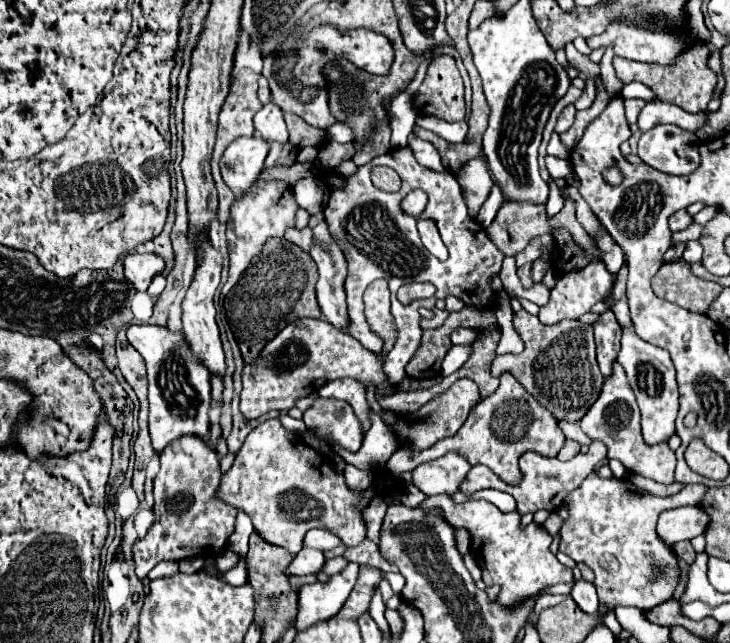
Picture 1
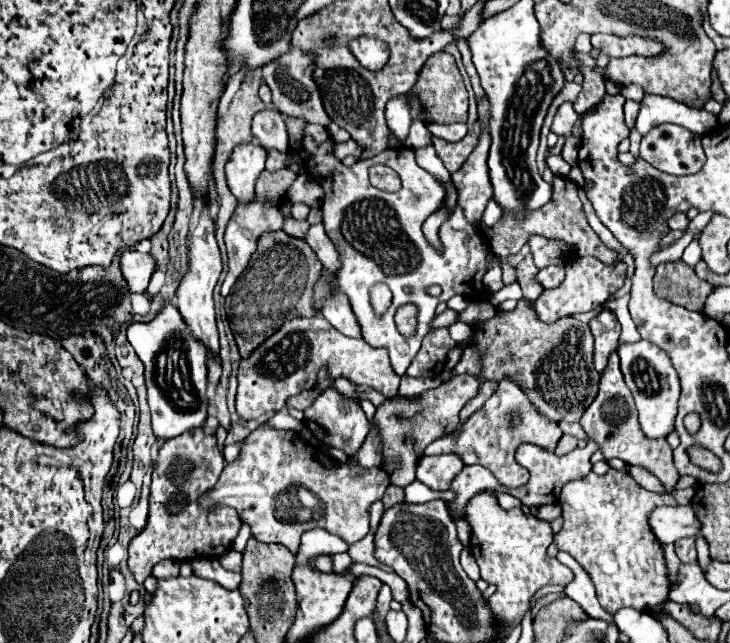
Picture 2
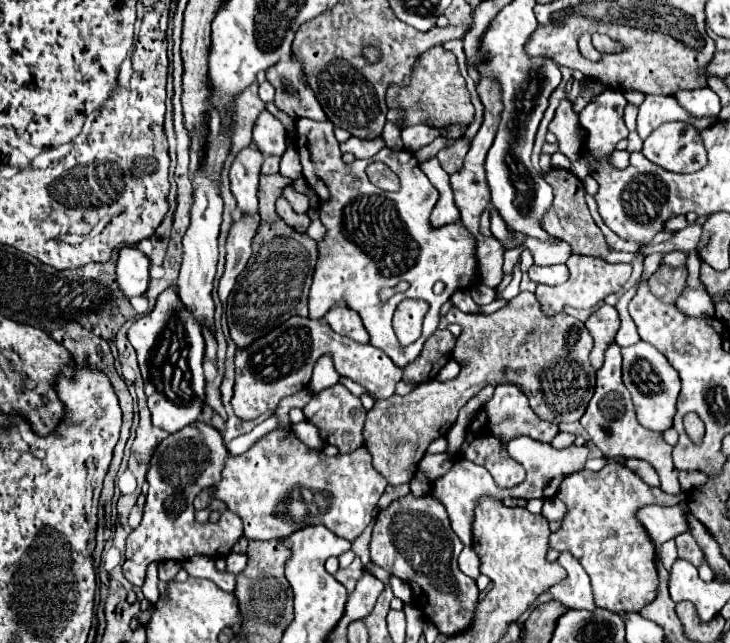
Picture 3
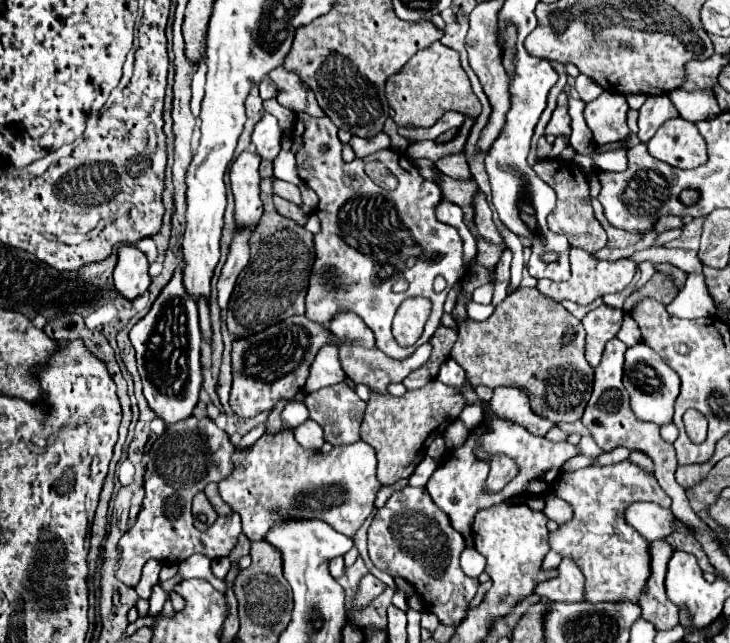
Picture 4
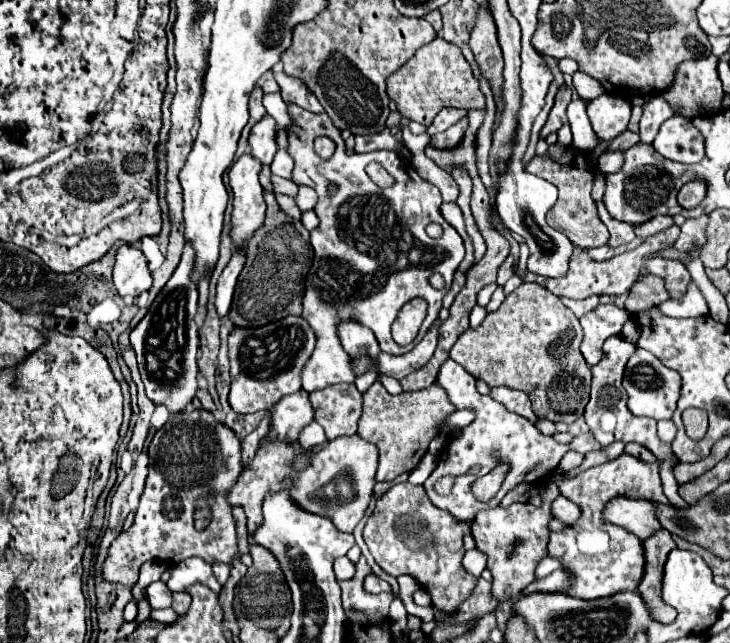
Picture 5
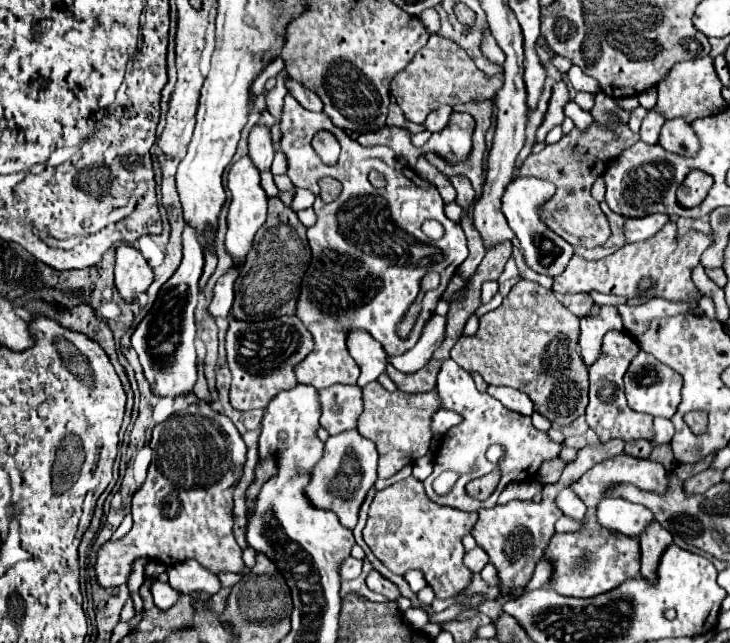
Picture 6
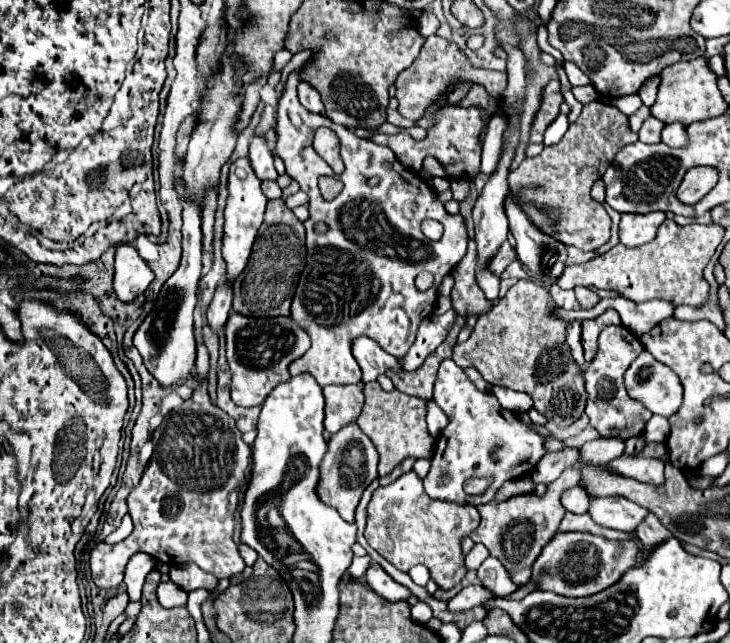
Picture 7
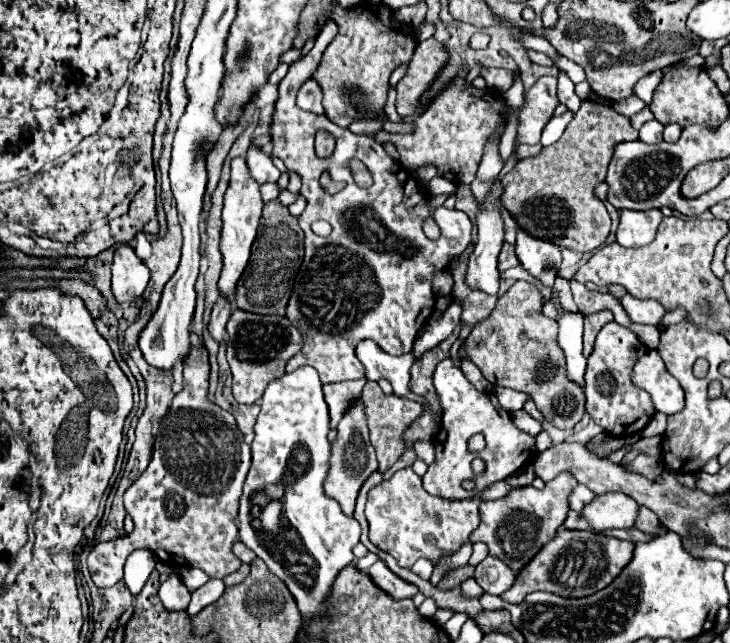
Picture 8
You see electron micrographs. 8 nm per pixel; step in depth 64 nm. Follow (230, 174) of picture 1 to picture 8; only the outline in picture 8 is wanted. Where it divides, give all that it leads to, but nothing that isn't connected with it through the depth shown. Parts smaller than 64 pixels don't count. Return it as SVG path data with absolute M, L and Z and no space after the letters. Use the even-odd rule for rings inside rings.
M234 158L232 160L232 176L230 176L230 186L226 190L224 196L224 210L222 210L222 240L220 240L220 252L224 258L224 268L222 268L222 276L218 282L218 288L224 296L234 296L234 288L238 278L242 276L248 258L250 258L250 248L252 242L256 238L258 232L258 224L260 224L260 214L262 214L262 196L260 196L260 186L258 182L250 176L250 170L246 168L246 160L244 158Z

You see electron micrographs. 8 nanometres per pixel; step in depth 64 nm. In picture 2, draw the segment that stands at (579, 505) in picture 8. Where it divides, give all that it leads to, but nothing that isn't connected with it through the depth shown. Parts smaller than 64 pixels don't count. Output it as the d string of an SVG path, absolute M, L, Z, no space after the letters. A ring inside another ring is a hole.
M548 504L548 506L542 506L538 512L536 512L536 518L542 518L546 522L552 522L554 518L558 518L562 514L562 508L560 504Z

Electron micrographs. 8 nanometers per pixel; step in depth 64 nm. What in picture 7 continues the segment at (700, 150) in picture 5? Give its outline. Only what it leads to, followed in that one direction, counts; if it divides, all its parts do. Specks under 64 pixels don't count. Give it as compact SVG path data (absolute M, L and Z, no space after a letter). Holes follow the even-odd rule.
M678 122L666 124L664 130L662 130L662 142L666 146L670 146L670 148L684 148L686 142L688 142L686 126L684 124L678 124Z

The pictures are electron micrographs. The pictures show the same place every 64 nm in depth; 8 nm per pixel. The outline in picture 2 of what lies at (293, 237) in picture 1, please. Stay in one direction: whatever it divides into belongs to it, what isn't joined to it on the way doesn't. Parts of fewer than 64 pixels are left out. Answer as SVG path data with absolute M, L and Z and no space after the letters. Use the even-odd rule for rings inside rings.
M284 204L284 210L286 210L286 224L284 224L284 232L288 236L296 236L296 238L306 238L306 232L310 228L308 222L298 222L290 216L290 204Z

